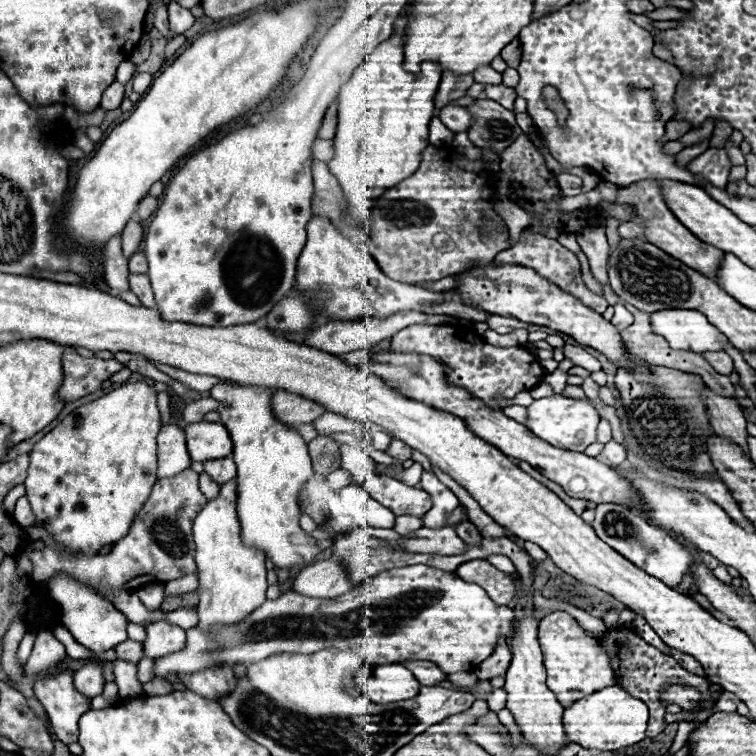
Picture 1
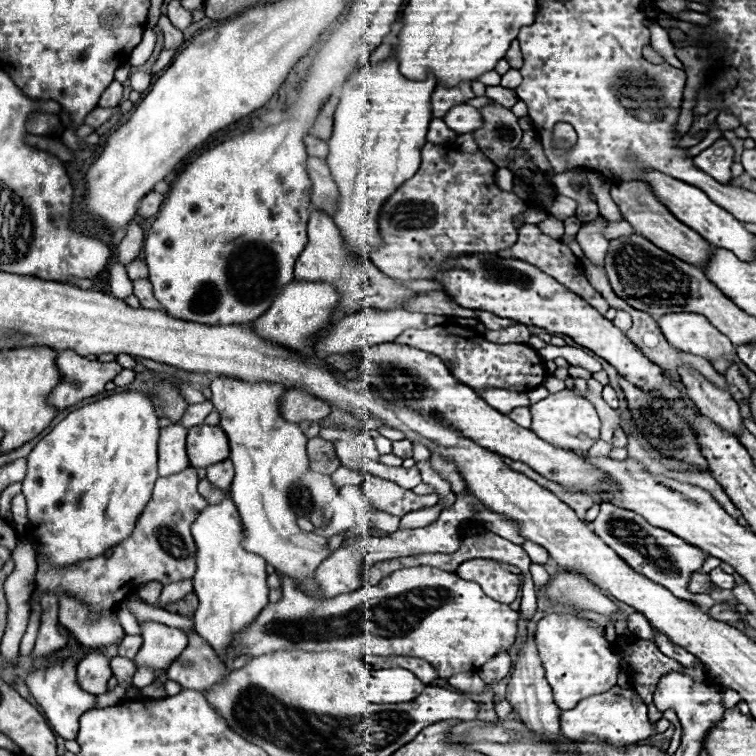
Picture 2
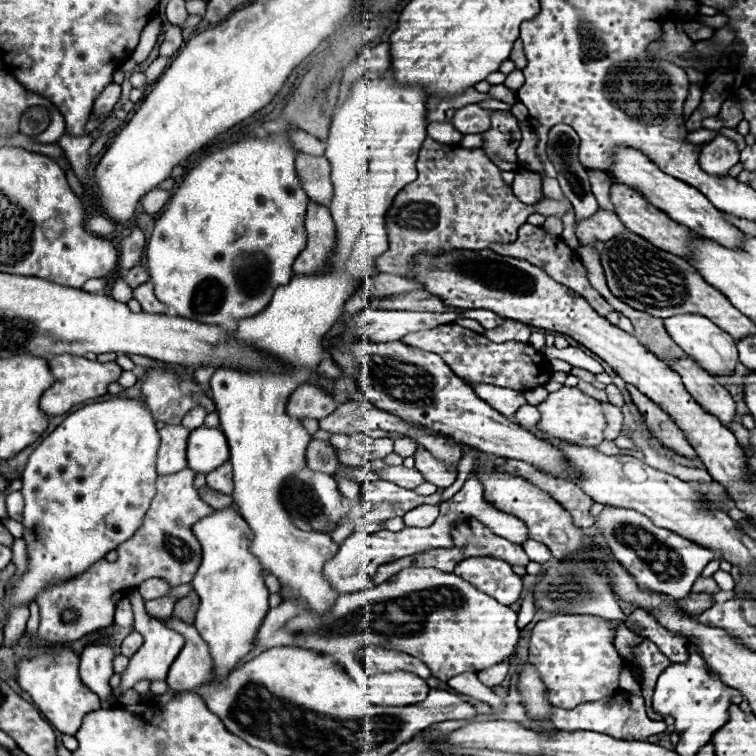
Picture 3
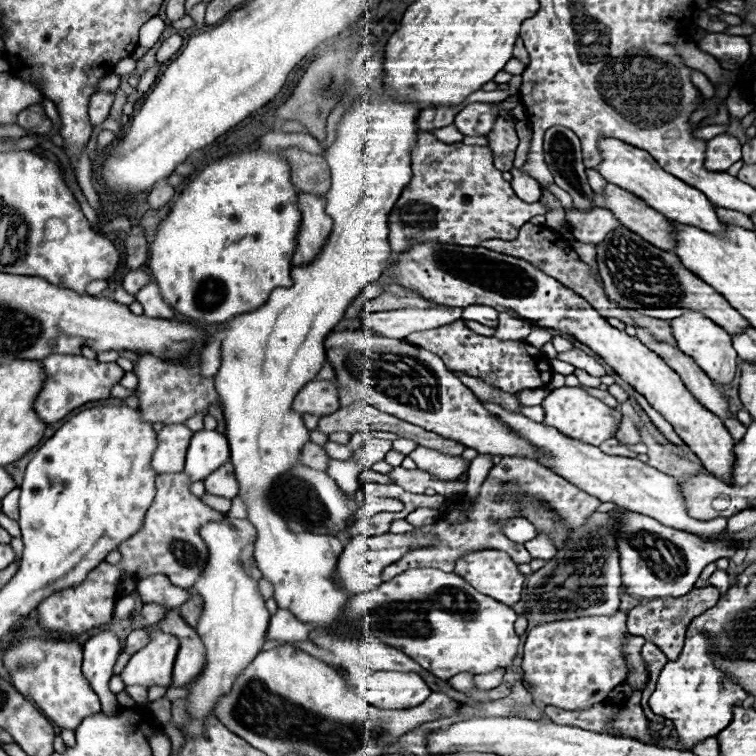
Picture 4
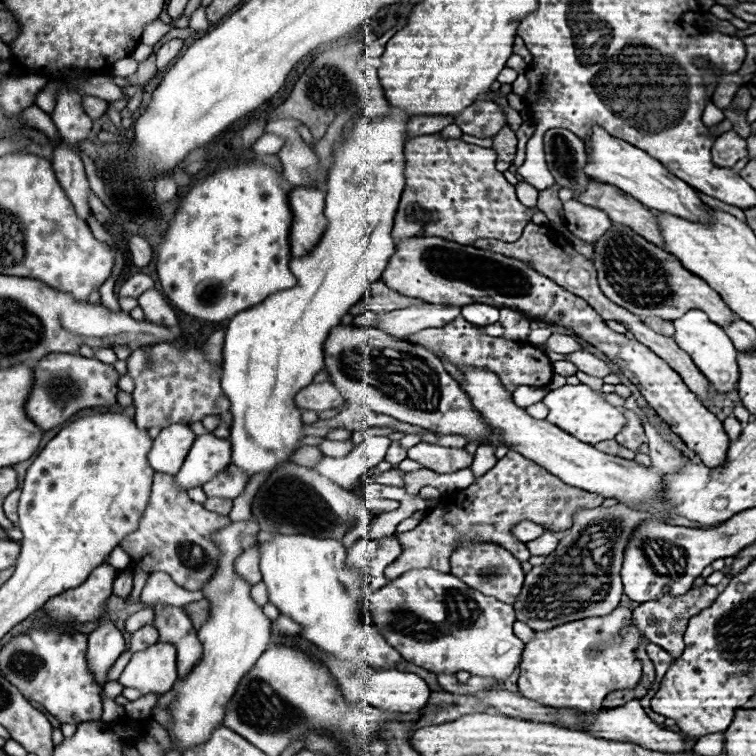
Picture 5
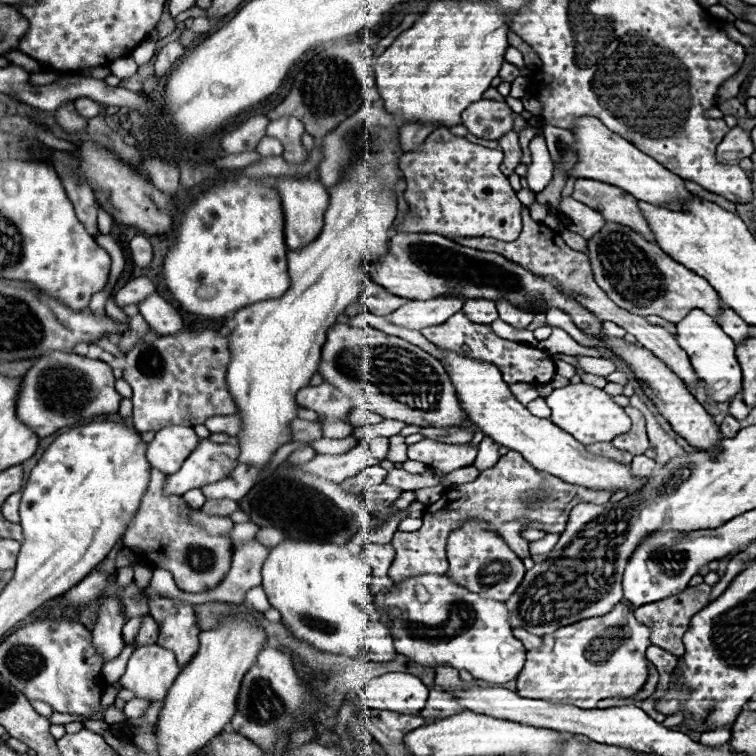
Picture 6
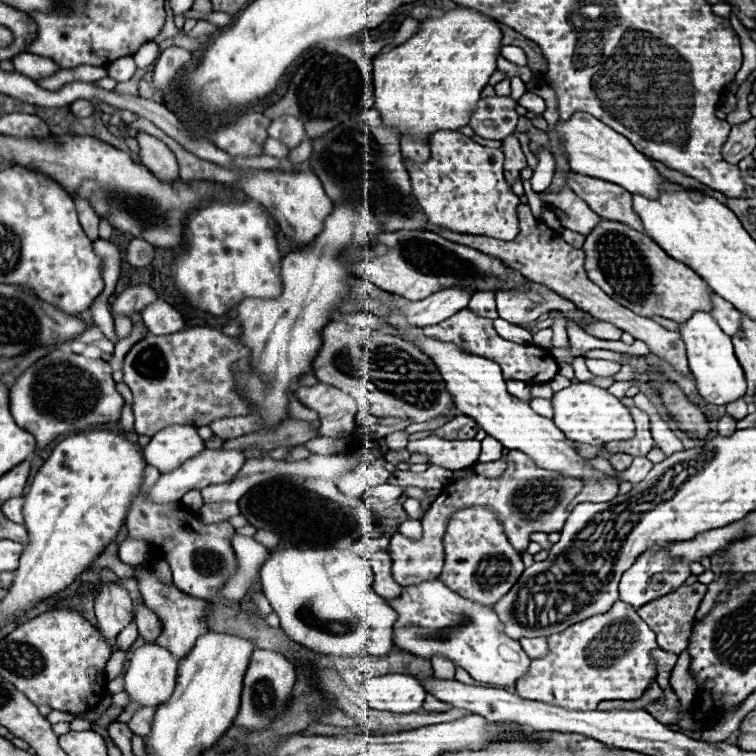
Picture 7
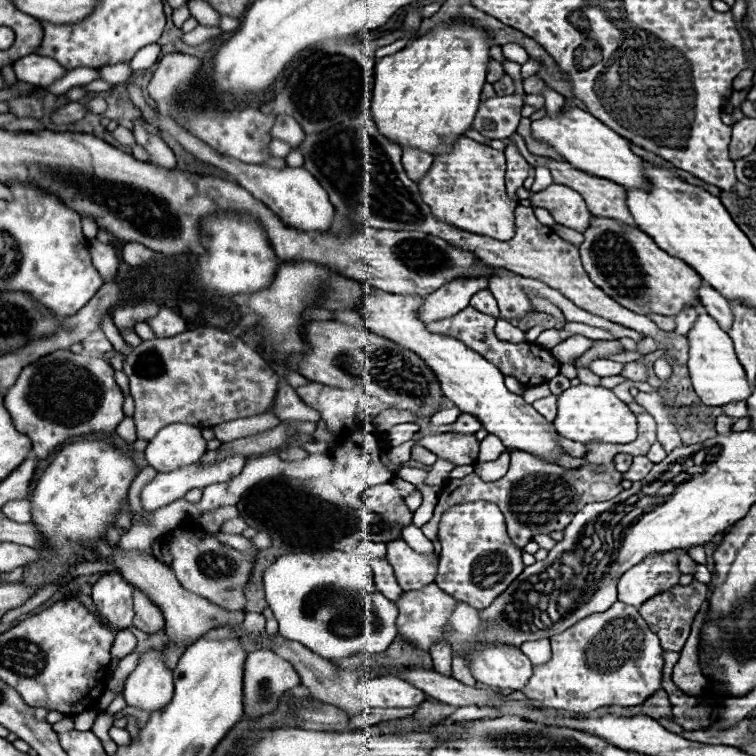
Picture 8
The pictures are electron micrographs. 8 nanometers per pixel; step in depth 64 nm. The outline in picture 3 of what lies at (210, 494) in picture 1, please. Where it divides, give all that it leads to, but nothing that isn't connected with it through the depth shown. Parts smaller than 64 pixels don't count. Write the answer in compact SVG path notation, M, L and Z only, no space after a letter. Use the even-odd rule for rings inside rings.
M202 488L200 490L200 498L208 504L208 506L212 506L214 510L222 510L222 508L228 508L230 504L232 504L232 496L226 496L226 494L218 494L218 492L214 492L214 490L210 490L210 488Z

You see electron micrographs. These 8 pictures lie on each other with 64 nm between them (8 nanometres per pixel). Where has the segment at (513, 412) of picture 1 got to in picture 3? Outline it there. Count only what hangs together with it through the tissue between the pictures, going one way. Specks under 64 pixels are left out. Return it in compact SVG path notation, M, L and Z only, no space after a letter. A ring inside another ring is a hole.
M524 404L518 408L518 412L514 414L516 422L520 422L522 426L536 426L536 422L540 422L540 412L536 406Z

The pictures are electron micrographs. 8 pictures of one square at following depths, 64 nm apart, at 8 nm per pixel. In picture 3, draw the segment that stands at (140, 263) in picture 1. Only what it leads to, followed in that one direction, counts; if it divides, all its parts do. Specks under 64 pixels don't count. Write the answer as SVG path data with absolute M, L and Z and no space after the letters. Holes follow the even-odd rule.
M138 264L138 266L134 266L134 268L130 268L130 270L126 272L124 280L126 280L126 284L134 290L134 288L138 288L140 284L148 282L148 272Z

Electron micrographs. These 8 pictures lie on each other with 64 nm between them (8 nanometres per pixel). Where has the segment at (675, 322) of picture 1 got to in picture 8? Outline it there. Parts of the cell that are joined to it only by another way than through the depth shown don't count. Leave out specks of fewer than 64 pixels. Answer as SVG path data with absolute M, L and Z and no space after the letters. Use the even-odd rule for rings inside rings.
M700 314L700 318L694 322L692 330L688 332L688 344L690 344L690 358L688 358L688 370L690 370L690 380L700 396L702 404L706 406L724 406L730 402L746 400L752 394L752 388L748 386L744 368L740 366L734 344L730 336L718 326L718 322L708 316Z

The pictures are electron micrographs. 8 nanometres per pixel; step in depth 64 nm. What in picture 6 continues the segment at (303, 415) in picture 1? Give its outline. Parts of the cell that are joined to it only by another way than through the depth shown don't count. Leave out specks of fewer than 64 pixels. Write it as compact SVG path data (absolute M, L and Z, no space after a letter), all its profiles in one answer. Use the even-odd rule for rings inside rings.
M326 382L320 386L304 386L296 394L296 402L298 406L314 410L322 416L320 422L324 438L346 438L354 432L354 426L346 422L352 402L334 386L328 386Z

